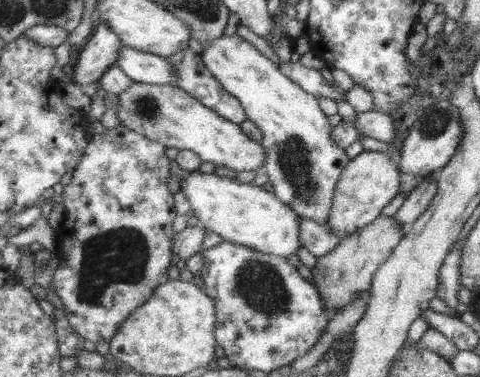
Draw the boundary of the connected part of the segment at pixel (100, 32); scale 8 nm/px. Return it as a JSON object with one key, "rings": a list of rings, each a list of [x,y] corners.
{"rings":[[[101,22],[96,33],[82,46],[74,65],[73,82],[83,85],[100,82],[108,73],[108,69],[119,62],[118,52],[124,48],[120,36],[109,24]]]}

